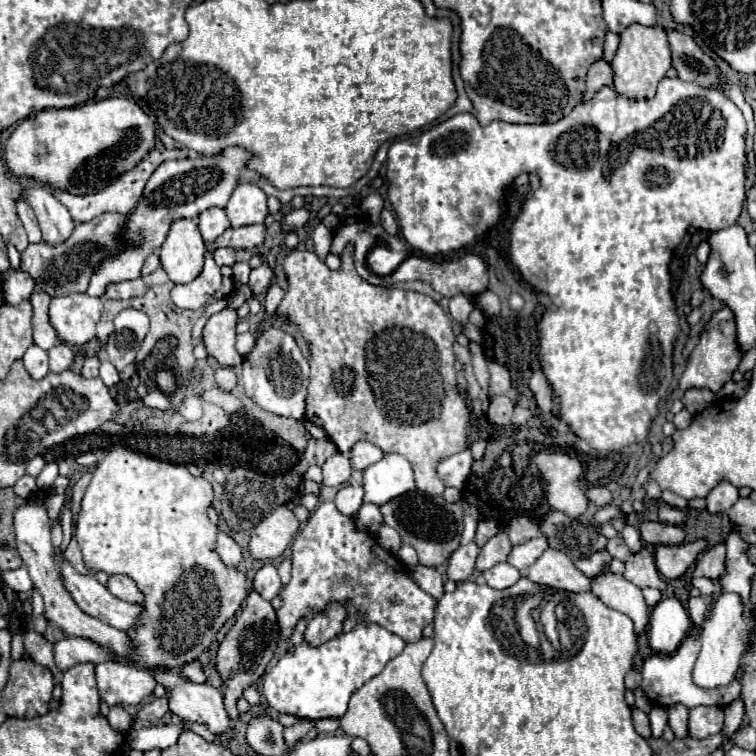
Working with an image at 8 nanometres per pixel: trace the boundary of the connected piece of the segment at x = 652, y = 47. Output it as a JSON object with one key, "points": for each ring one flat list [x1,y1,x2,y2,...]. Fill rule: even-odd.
{"points":[[628,26,624,34,620,34,620,46,610,62,614,70,614,90,630,100,648,100,656,96,656,88,660,80,666,76,670,64,670,46,666,40,666,32,662,26]]}

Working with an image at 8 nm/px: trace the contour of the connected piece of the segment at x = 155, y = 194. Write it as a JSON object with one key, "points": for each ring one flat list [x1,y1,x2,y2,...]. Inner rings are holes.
{"points":[[230,146,214,156,166,160,164,164,160,164,158,170,150,176,140,204,136,206,134,212,128,214,128,222,126,222,128,246,126,246,126,250,120,252,116,258,102,262,100,270,96,270,96,274,92,274,86,294,102,296,102,286,108,282,140,278,140,268,142,268,146,256,166,240,174,218,196,218,212,206,224,208,228,204,234,188,238,186,240,172,248,166,250,160,252,160,252,154,246,148]]}

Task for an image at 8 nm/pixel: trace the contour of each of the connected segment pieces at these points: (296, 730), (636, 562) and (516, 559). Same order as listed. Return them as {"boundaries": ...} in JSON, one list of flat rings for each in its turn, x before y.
{"boundaries":[[[300,720,298,724,294,724,294,726,290,726,290,728,286,728,284,730,284,740,292,746,292,742,296,742,296,740,300,740,300,738,304,738,304,736,308,736,308,732,314,728,314,720]],[[642,548,638,552,634,552,628,560,626,560,626,570,624,570,624,578,634,582,636,586,640,588,646,588,646,586,652,586,652,588,658,588,662,590,666,584,662,580,662,576,658,574,656,566,654,566,654,556]],[[544,534,528,540,526,544,514,546,512,552,508,554,508,564,512,564,518,570,526,570,528,566,532,566,532,562,536,562,536,558,540,558,540,554,544,550,548,550,548,538]]]}

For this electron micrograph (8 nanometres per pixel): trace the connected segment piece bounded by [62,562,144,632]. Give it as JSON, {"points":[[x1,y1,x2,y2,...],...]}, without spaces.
{"points":[[62,562,62,576,64,586,68,588,82,612,124,632,138,628,138,620,144,612,140,604,130,604,112,596,108,588,100,584,94,576,78,574,66,562]]}

